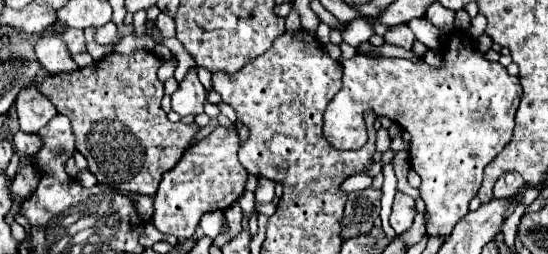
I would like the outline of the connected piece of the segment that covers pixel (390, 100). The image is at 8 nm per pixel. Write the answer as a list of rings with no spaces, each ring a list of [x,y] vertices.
[[[450,36],[446,42],[442,68],[430,68],[424,60],[420,64],[400,60],[400,58],[366,58],[358,54],[352,60],[344,60],[344,86],[332,98],[324,112],[324,136],[338,150],[358,150],[367,140],[364,124],[364,110],[372,108],[378,116],[388,116],[392,122],[400,124],[412,136],[410,162],[416,174],[422,178],[420,196],[426,202],[428,212],[428,236],[452,234],[452,228],[460,218],[468,214],[470,200],[478,194],[482,184],[484,166],[492,162],[514,134],[514,116],[518,110],[518,98],[522,96],[522,86],[518,76],[510,76],[500,62],[488,62],[482,52],[474,50],[472,42],[462,36]]]

